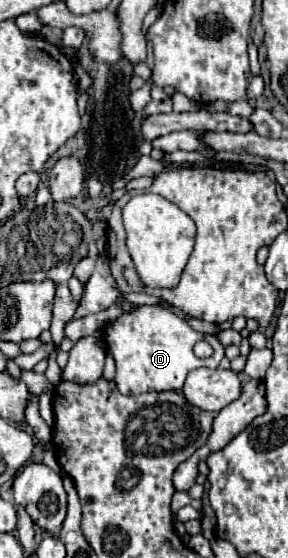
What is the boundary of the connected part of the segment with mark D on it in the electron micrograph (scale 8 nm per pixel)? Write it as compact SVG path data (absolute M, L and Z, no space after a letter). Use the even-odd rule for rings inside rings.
M138 306L130 312L120 314L114 322L104 326L106 352L116 362L116 386L122 394L142 394L142 392L166 392L182 390L184 380L190 370L200 366L216 368L224 358L224 346L216 336L206 336L196 332L186 320L170 310L158 306ZM198 340L210 340L214 356L200 360L194 356L192 346Z

